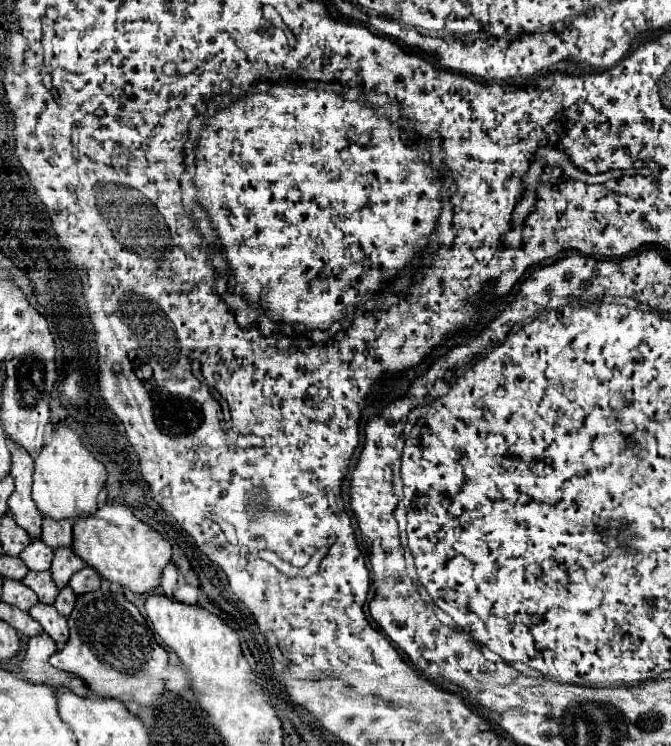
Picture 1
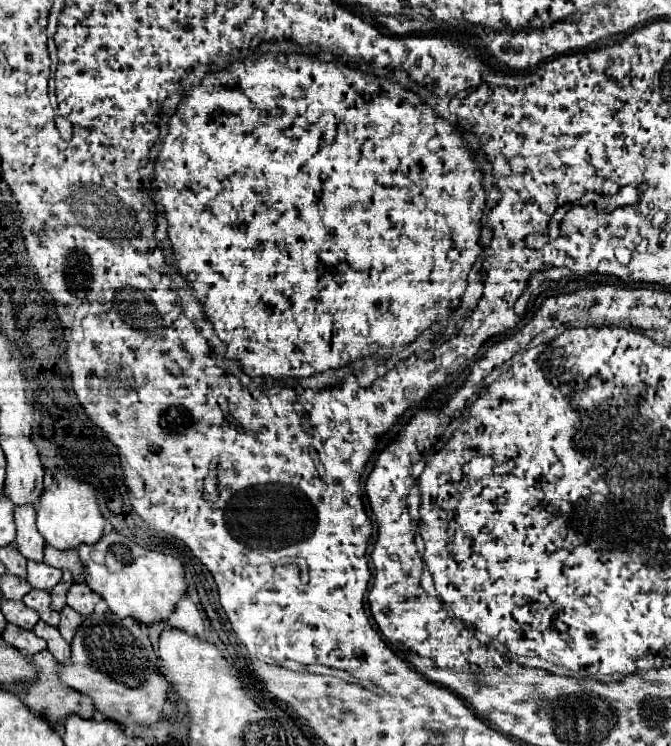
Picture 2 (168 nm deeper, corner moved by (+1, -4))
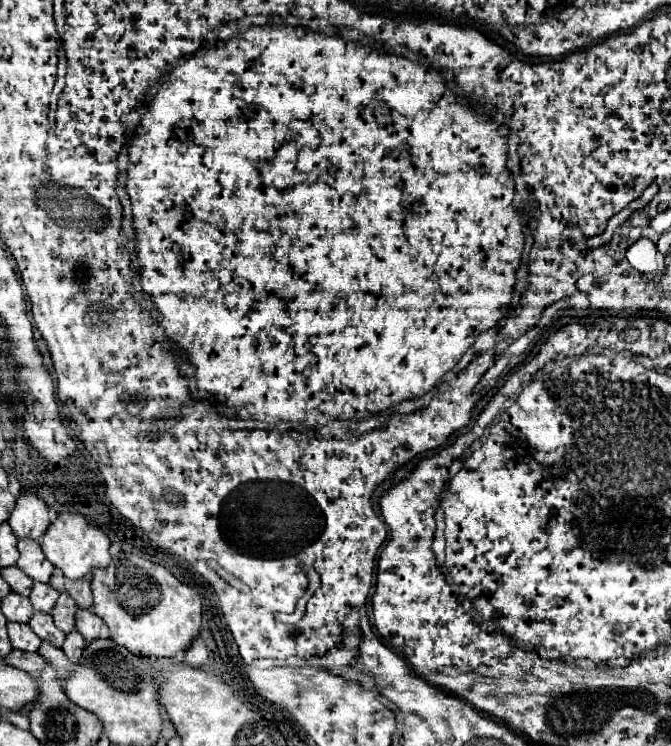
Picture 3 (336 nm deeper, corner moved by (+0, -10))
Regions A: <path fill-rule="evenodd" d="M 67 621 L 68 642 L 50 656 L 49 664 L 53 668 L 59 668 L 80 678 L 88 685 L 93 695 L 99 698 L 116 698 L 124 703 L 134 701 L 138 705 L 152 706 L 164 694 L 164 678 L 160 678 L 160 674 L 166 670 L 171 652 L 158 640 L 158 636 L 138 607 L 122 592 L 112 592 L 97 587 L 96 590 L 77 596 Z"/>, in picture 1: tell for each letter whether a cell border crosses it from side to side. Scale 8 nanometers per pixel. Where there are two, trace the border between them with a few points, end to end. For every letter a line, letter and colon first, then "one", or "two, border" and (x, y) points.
A: one

